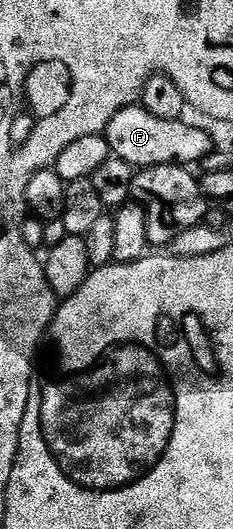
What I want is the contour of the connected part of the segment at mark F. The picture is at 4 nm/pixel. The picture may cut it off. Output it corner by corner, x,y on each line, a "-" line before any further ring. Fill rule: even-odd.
140,105
125,107
115,117
111,117
109,126
103,134
109,143
110,152
116,158
122,159
134,169
142,167
158,167
175,163
178,165
200,164
215,149
213,139
201,127
192,127
181,119
163,121
163,117
155,117
147,113

